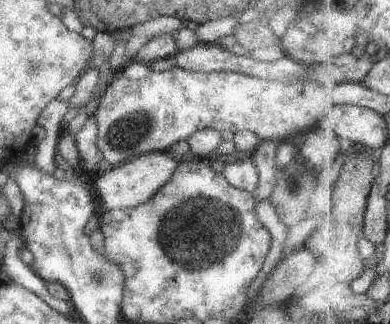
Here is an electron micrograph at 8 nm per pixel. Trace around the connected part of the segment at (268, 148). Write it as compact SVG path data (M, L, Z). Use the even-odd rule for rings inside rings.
M271 139L262 140L247 155L255 166L258 176L256 185L252 190L252 194L257 201L267 199L273 190L277 175L274 156L279 143Z

